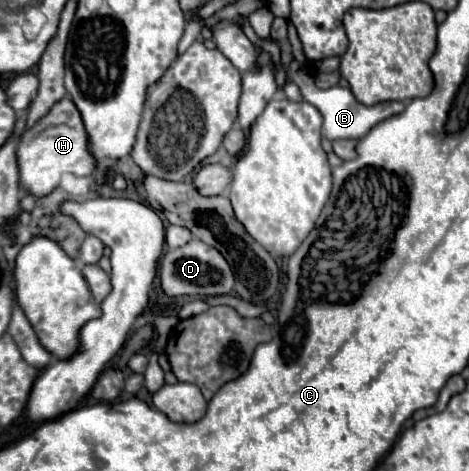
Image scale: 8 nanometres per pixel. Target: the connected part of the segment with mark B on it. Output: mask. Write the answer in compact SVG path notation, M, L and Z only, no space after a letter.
M293 61L291 63L291 69L289 69L289 77L299 85L301 89L301 95L307 103L315 105L323 117L323 127L321 127L321 135L327 137L329 141L335 141L335 139L363 139L379 121L385 121L387 117L393 117L393 115L399 115L403 113L405 109L405 103L401 101L389 101L389 103L377 103L373 107L365 107L363 103L359 103L351 89L349 87L329 87L329 89L319 89L313 85L311 77L303 71L303 67Z

